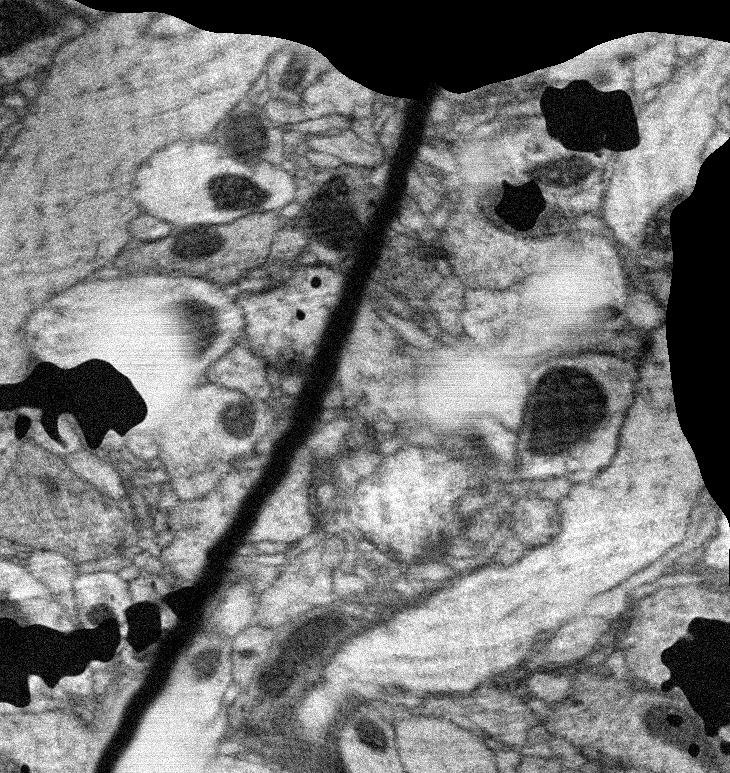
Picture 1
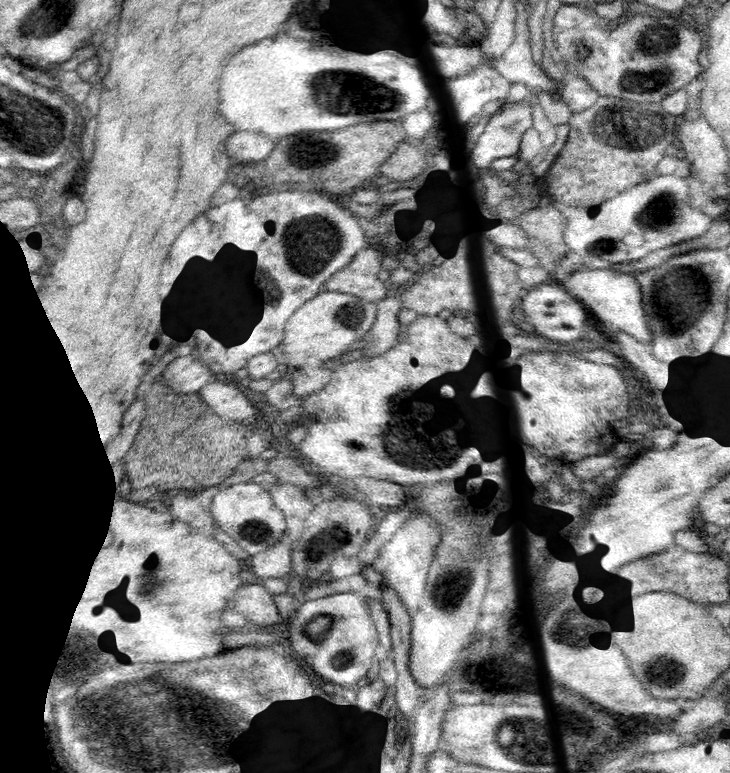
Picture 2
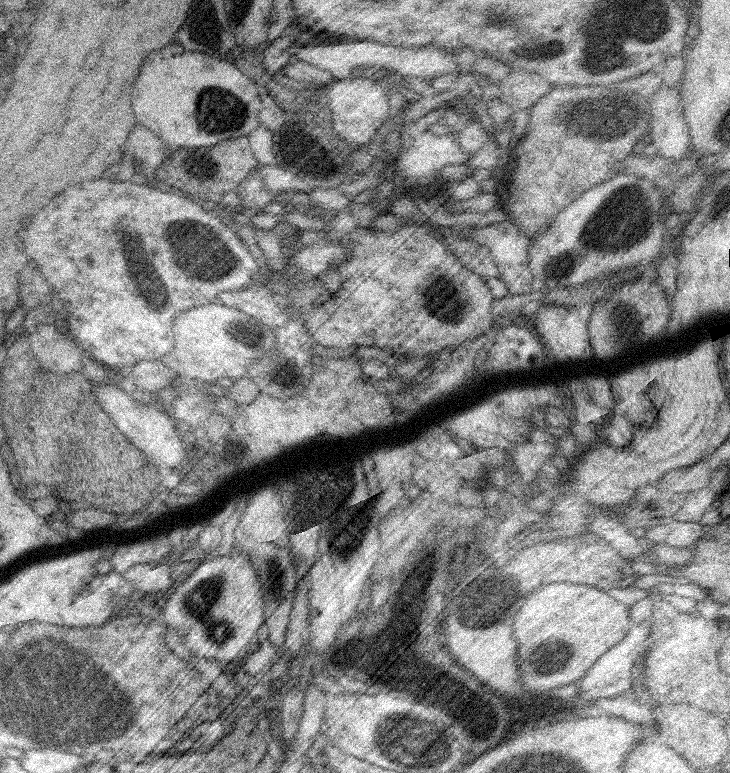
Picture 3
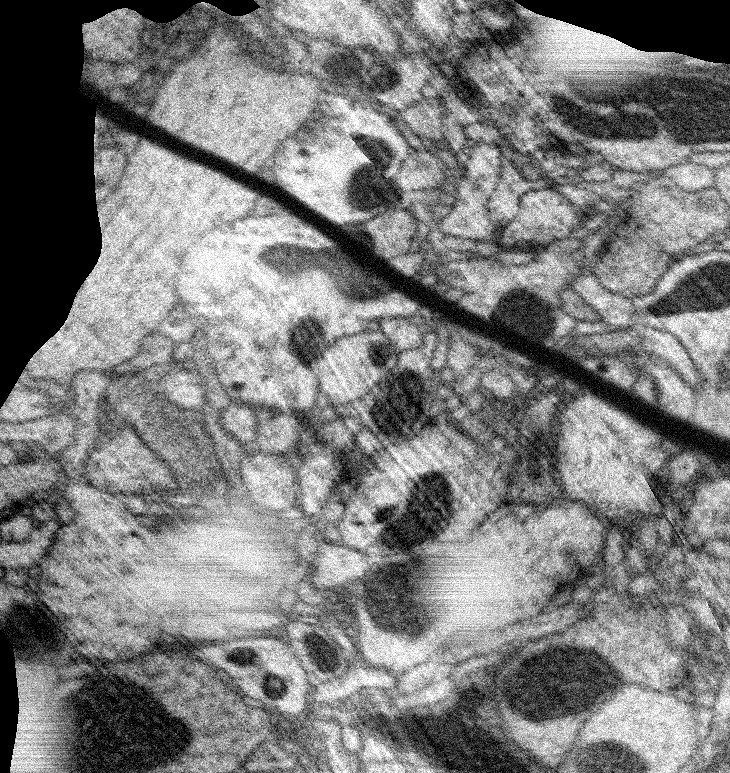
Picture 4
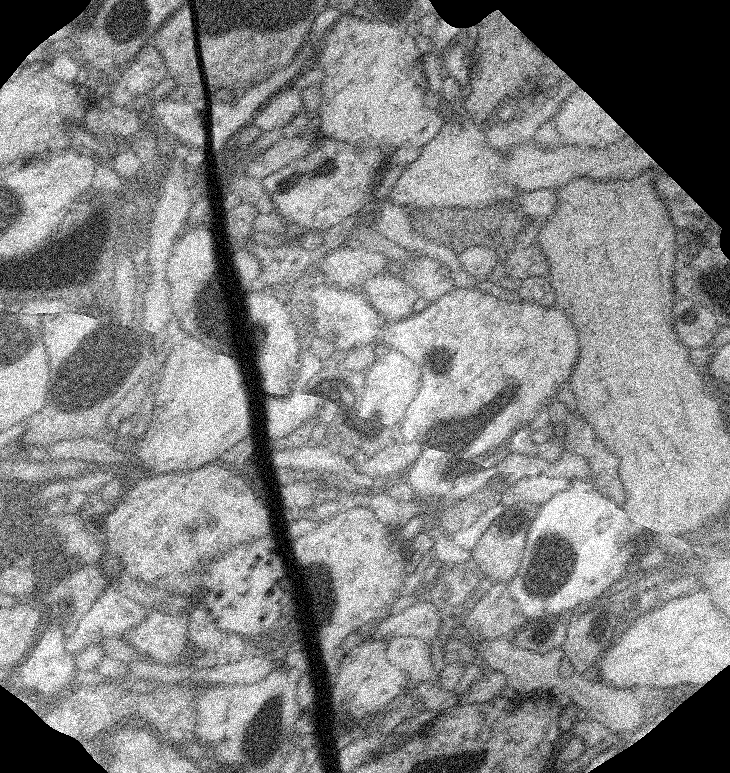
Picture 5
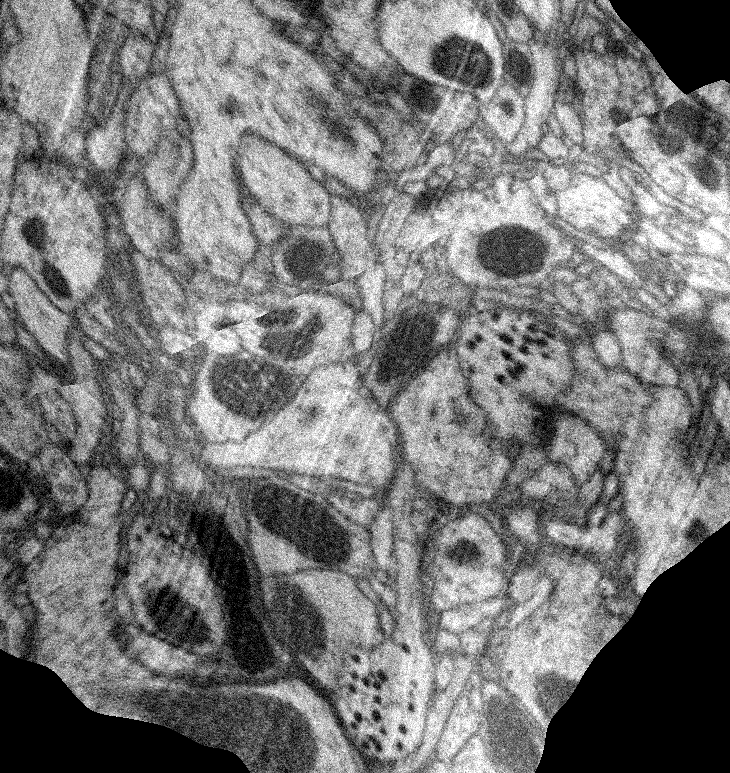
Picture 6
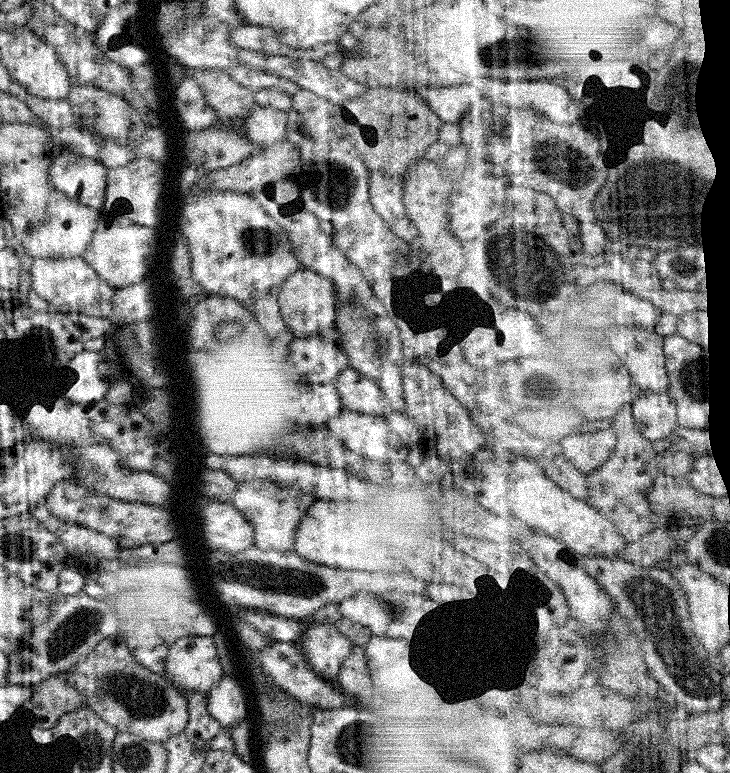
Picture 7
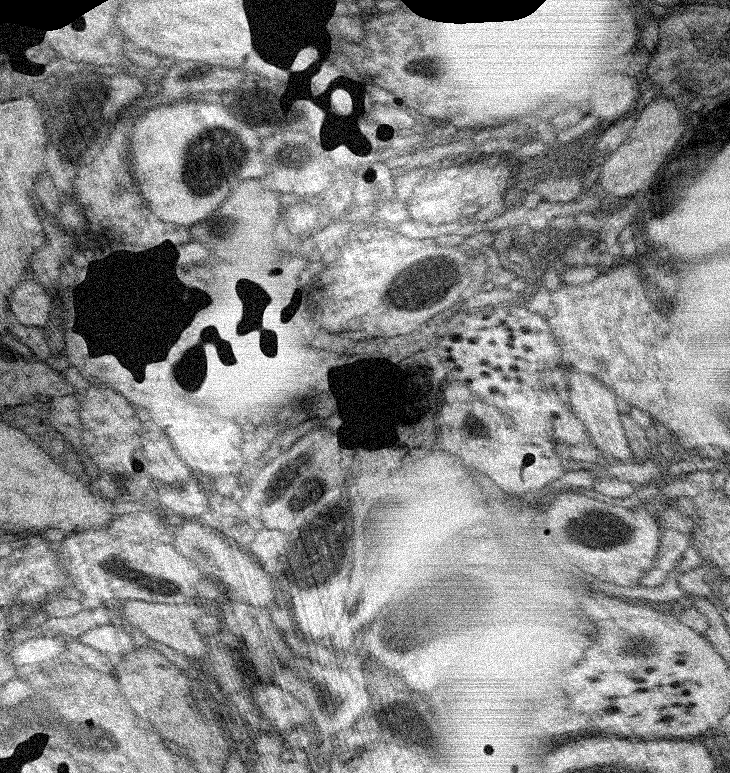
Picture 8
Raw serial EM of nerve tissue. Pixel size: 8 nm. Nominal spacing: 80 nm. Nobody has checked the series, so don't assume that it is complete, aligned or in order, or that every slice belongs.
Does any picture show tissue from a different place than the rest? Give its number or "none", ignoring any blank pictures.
7

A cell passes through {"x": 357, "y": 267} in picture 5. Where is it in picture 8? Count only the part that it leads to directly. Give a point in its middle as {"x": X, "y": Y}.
{"x": 178, "y": 501}

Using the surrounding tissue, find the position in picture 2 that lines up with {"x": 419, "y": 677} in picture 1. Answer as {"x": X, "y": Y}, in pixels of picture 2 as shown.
{"x": 620, "y": 560}

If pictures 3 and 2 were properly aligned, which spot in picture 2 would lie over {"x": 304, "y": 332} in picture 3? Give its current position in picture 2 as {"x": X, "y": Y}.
{"x": 399, "y": 300}

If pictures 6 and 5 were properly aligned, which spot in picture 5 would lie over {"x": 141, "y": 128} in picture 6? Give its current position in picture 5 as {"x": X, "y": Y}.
{"x": 416, "y": 265}

